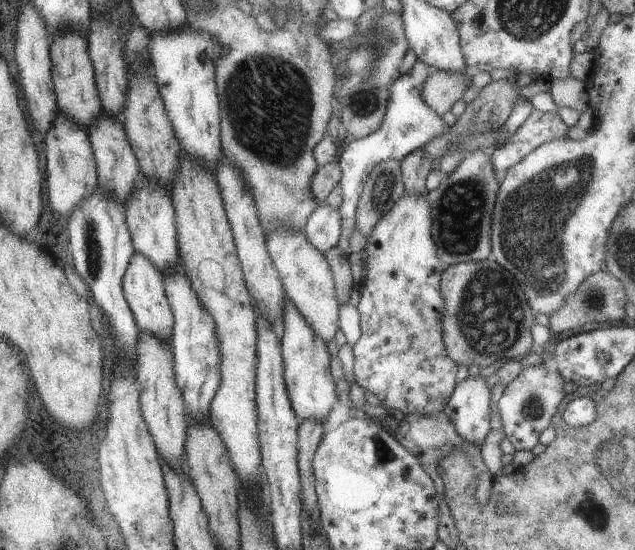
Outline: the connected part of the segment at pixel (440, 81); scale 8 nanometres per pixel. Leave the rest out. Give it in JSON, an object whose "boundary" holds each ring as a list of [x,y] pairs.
{"boundary":[[[435,68],[425,79],[423,84],[423,102],[439,116],[443,116],[451,110],[451,107],[459,98],[463,97],[463,93],[468,86],[472,85],[472,71],[451,72],[451,70],[437,70]]]}

